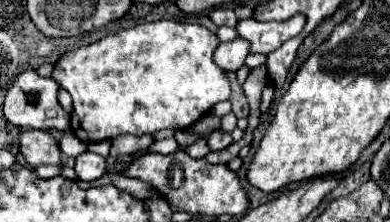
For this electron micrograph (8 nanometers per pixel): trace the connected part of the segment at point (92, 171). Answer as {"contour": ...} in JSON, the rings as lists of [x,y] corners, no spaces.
{"contour":[[[84,152],[76,158],[74,170],[82,182],[98,180],[106,172],[106,158],[98,156],[94,152]]]}

